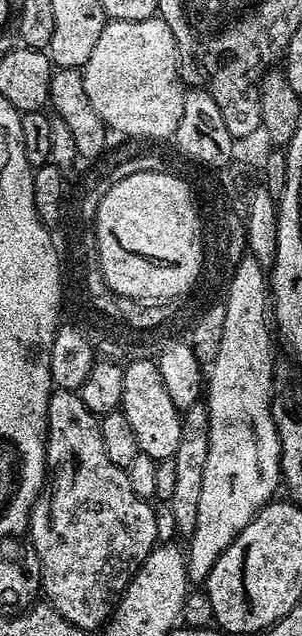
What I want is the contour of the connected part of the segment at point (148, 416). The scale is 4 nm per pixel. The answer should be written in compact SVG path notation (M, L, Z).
M152 359L135 361L125 367L123 377L123 401L120 410L125 412L127 421L131 421L131 429L135 433L135 441L139 441L141 454L150 455L152 459L172 459L179 446L182 412L178 411L175 401L167 394L167 385L163 385L163 377L159 377L159 369Z

